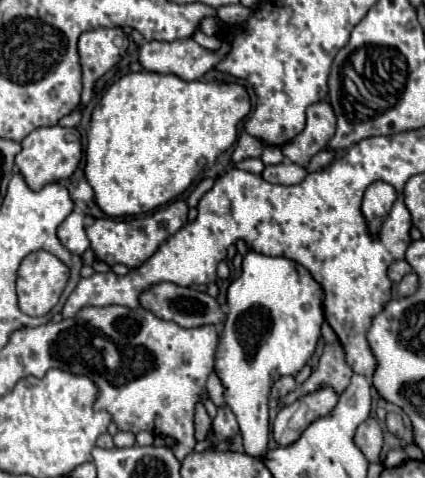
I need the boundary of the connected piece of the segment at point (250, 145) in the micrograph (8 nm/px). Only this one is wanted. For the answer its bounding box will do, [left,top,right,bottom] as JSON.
[233,133,265,163]

